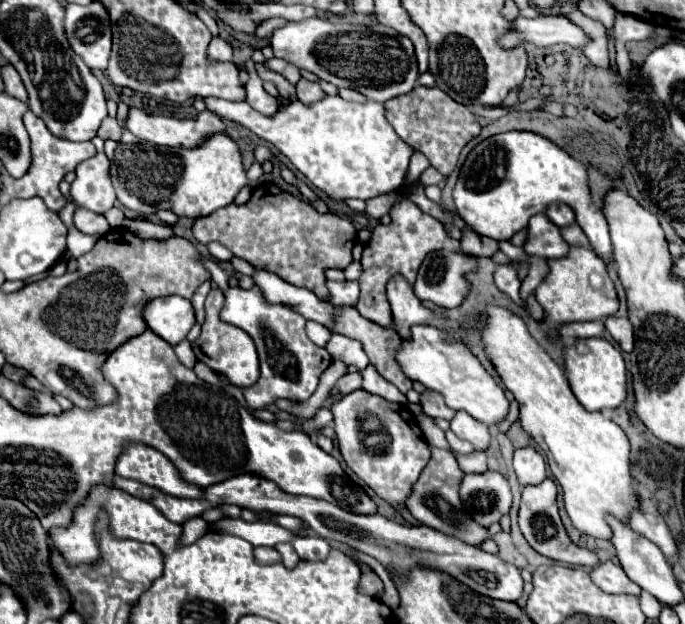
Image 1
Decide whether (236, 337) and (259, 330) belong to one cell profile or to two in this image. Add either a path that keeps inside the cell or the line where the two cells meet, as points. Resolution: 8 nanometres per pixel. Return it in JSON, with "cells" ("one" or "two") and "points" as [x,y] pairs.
{"cells":"two","points":[[225,300],[224,309],[221,309],[221,319],[238,328],[242,328],[244,332],[247,332],[252,337],[257,348],[260,372]]}

